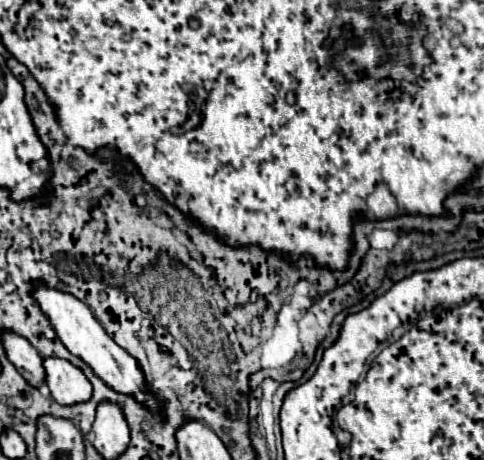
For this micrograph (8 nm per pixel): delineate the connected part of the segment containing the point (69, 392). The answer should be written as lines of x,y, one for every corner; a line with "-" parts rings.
43,358
45,366
45,382
59,404
75,404
91,398
91,382
85,374
63,358

